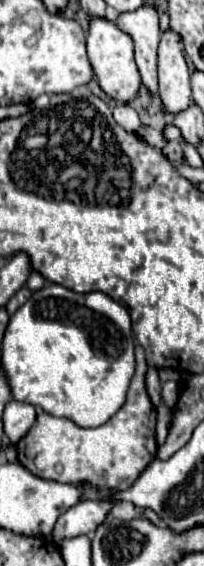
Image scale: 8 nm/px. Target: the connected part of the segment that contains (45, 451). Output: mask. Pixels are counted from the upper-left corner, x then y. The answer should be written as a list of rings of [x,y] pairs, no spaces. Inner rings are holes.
[[[136,346],[136,350],[138,366],[124,406],[98,428],[82,428],[68,418],[56,418],[46,412],[38,414],[30,432],[18,442],[18,460],[24,468],[46,480],[66,484],[90,482],[106,490],[126,490],[136,482],[142,470],[154,460],[158,450],[154,434],[156,410],[150,402],[144,382],[148,366],[142,346]]]

